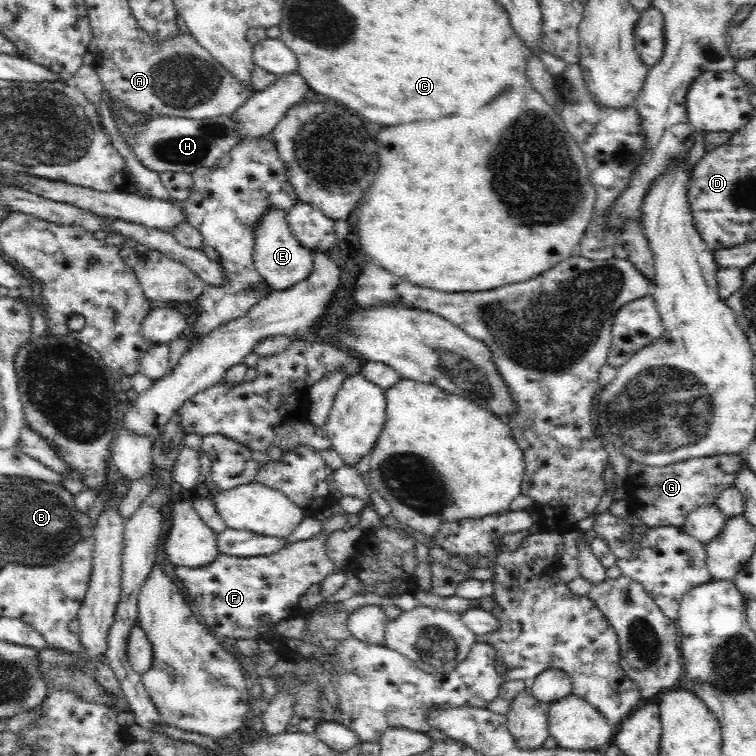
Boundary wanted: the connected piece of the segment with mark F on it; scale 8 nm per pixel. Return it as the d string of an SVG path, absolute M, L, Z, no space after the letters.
M323 531L309 539L296 541L282 548L280 552L274 552L269 556L254 556L252 558L237 558L220 554L214 562L206 567L188 568L177 566L175 576L178 576L180 584L188 590L188 596L194 600L198 612L204 617L205 626L217 636L225 638L256 638L280 639L278 635L271 635L270 624L276 624L280 620L297 617L301 614L298 600L300 596L312 586L335 571L336 564L328 558L326 541L330 533Z

